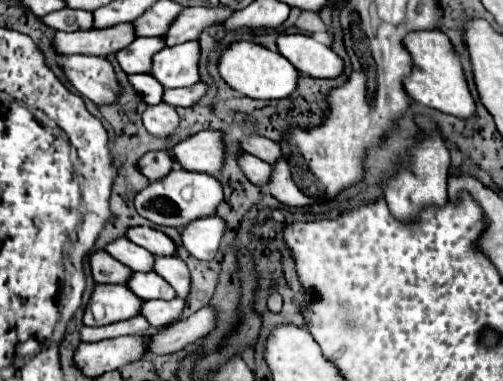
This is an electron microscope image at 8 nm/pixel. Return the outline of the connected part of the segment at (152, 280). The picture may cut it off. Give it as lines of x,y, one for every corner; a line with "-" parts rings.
132,272
132,276
126,280
126,286
142,300
170,300
176,296
174,288
166,284
166,280
160,278
156,272

